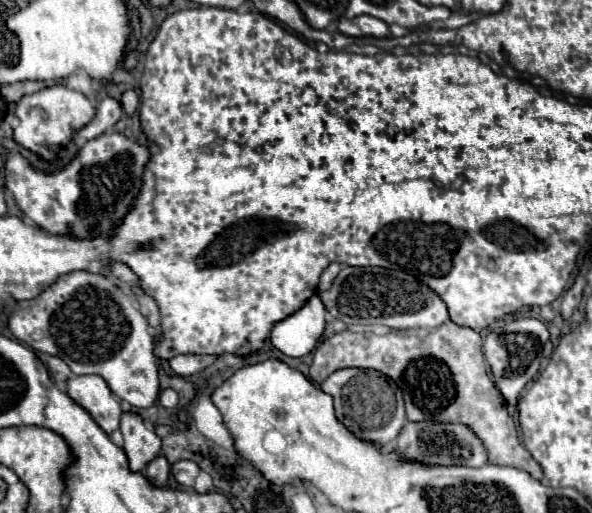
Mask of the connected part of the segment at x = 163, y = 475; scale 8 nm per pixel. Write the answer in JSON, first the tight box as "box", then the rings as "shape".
{"box":[145,456,169,486],"shape":[[[157,456],[157,460],[153,460],[153,464],[149,464],[149,468],[145,470],[147,480],[153,486],[165,486],[167,478],[169,478],[169,462],[163,456]]]}

